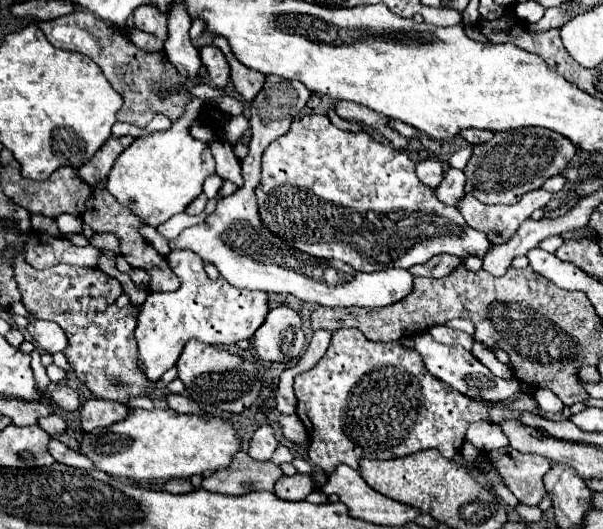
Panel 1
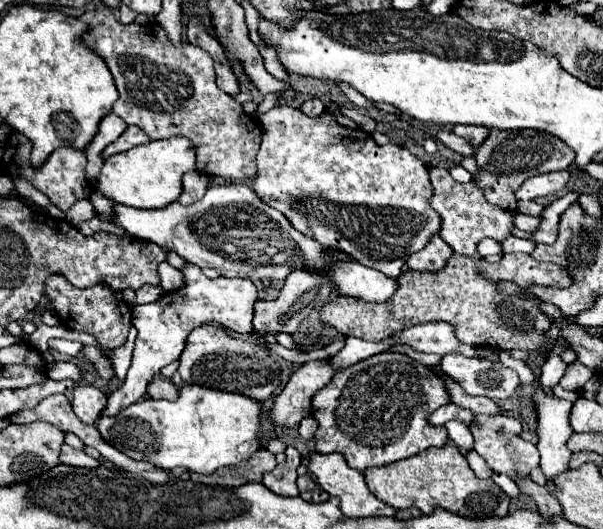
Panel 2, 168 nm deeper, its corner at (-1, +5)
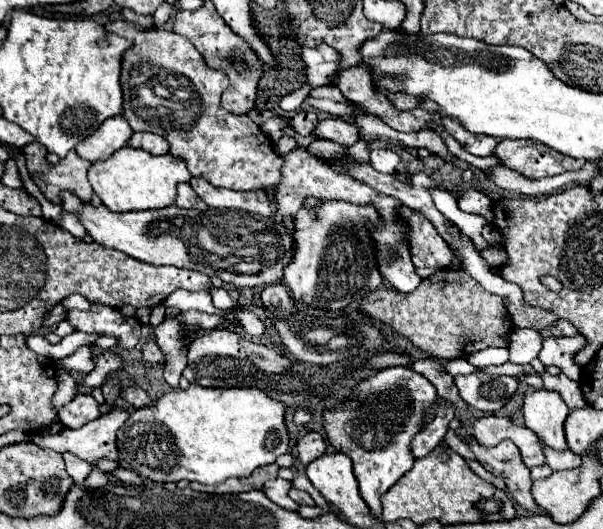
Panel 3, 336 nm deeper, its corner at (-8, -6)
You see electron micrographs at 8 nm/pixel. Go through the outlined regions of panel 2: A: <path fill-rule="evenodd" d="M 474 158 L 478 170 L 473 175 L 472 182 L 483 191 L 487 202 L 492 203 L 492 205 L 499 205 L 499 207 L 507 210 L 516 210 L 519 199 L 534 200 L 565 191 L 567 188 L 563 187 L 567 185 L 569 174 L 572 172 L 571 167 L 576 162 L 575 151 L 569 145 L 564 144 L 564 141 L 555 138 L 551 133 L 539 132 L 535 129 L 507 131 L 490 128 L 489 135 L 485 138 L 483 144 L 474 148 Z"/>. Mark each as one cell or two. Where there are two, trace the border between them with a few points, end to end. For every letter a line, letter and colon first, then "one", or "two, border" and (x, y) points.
A: two, border (570, 168), (542, 172), (531, 176), (515, 191), (517, 200)

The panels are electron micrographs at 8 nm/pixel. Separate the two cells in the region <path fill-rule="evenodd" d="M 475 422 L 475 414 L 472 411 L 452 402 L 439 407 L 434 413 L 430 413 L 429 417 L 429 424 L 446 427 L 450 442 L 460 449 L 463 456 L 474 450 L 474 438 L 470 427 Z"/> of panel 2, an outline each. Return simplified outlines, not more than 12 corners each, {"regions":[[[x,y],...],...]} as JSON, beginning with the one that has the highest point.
{"regions":[[[451,402],[430,413],[429,424],[445,426],[460,421],[469,427],[476,422],[472,411]],[[460,421],[445,426],[463,456],[474,450],[471,428]]]}

